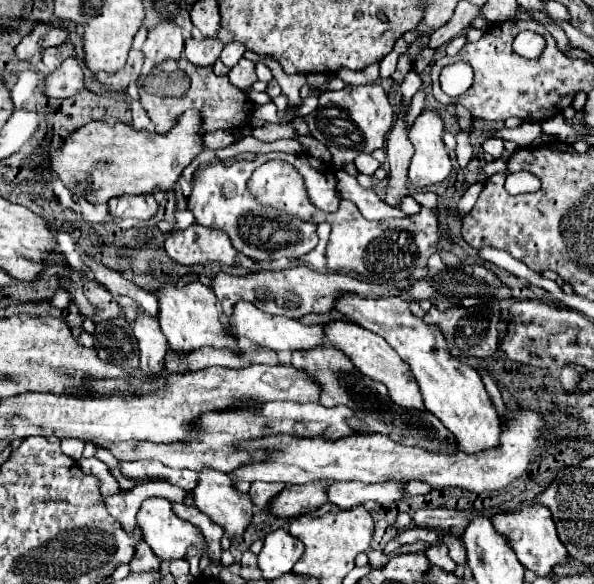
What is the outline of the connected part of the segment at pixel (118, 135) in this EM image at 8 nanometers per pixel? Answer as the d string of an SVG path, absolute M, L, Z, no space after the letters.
M185 111L169 133L159 135L135 129L129 123L93 121L71 133L59 151L51 151L51 175L59 175L73 195L85 195L89 203L107 203L111 197L169 191L183 169L203 149L203 117L199 111Z

